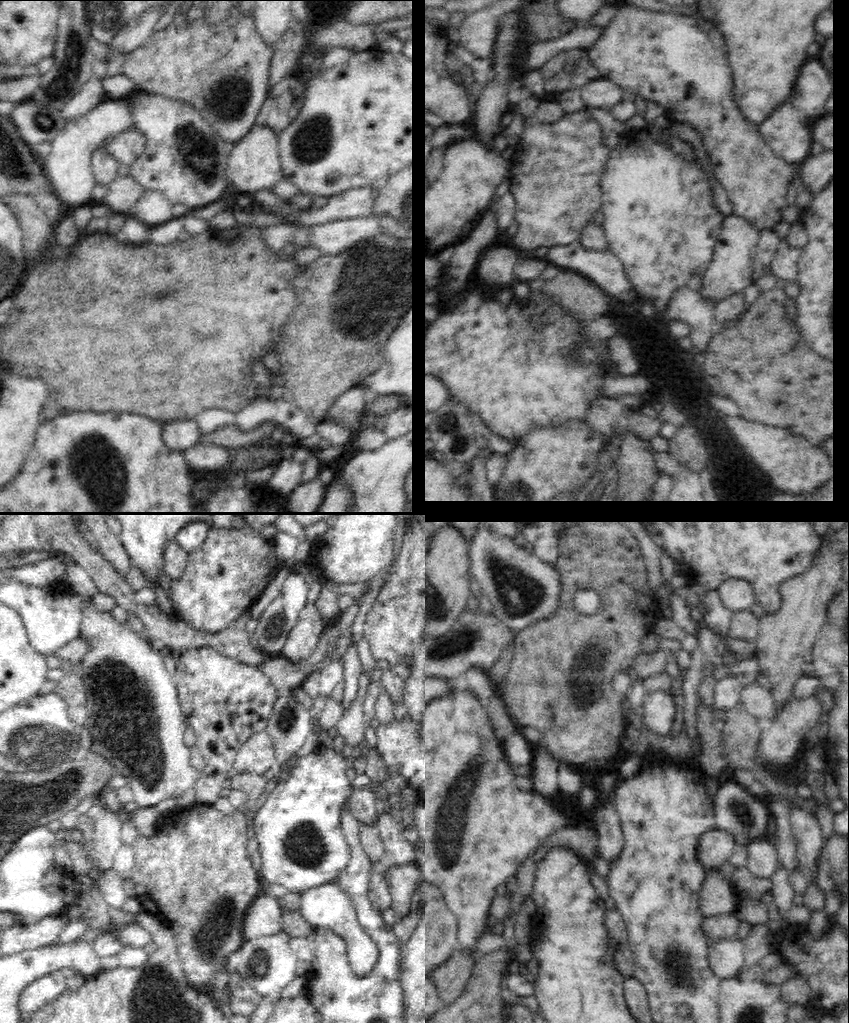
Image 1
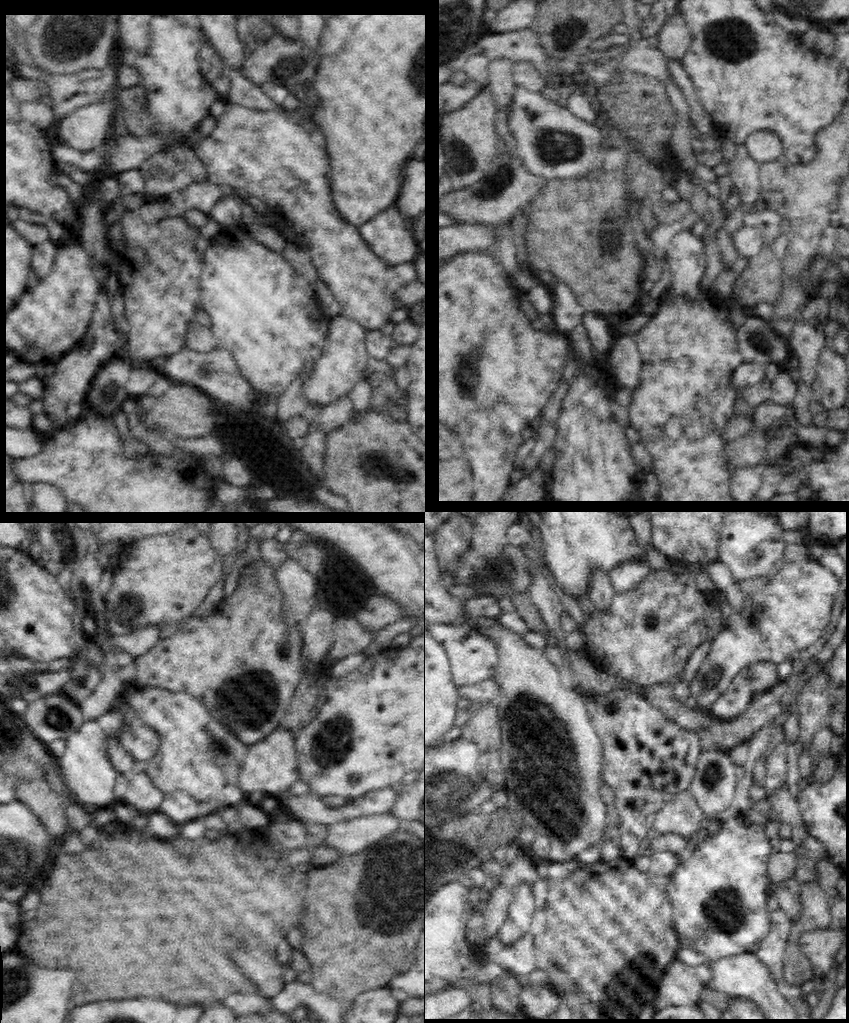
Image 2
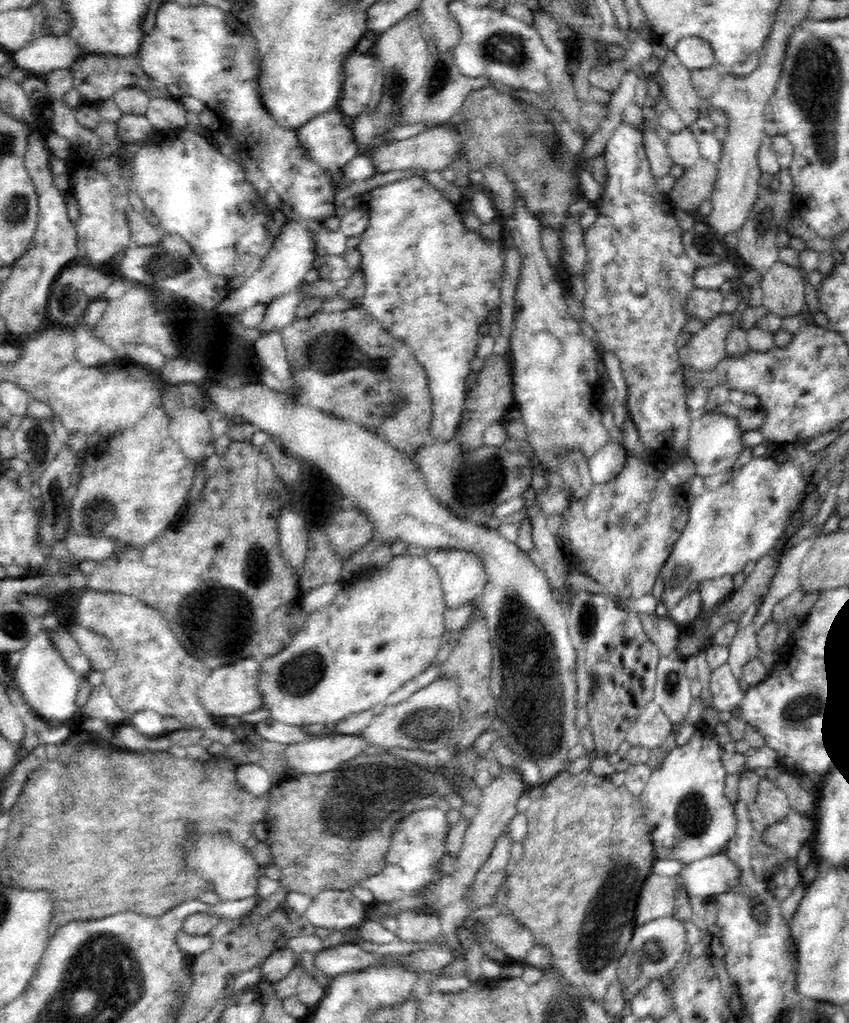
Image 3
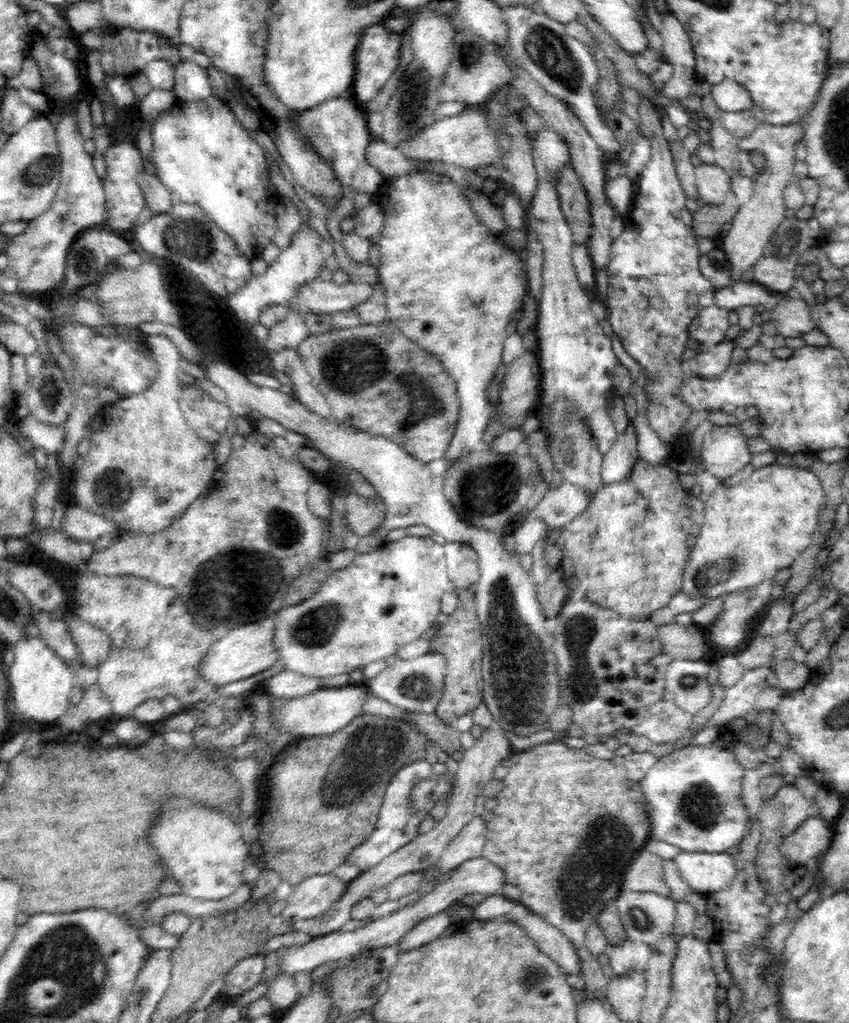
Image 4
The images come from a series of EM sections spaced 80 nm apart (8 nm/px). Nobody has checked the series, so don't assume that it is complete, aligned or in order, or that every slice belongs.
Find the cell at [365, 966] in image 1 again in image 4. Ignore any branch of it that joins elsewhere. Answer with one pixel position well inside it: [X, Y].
[705, 872]

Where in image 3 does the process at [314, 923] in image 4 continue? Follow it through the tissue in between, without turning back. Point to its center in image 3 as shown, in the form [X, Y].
[498, 801]

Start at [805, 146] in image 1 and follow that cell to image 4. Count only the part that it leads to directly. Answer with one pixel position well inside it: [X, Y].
[337, 132]

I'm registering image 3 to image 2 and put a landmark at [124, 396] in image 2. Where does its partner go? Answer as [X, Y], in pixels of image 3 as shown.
[84, 297]

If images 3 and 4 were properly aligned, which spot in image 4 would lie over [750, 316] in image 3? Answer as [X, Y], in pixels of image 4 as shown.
[759, 336]

